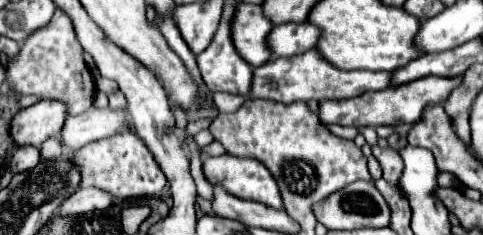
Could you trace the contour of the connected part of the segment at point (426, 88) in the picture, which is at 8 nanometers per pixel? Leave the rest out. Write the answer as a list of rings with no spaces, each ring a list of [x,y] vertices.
[[[426,76],[420,80],[414,80],[410,84],[394,86],[388,90],[378,90],[378,92],[364,92],[356,98],[348,100],[328,100],[328,102],[318,102],[320,104],[320,122],[324,124],[340,124],[340,126],[356,126],[356,128],[366,128],[366,126],[398,126],[398,124],[414,124],[420,120],[420,114],[424,106],[428,104],[438,104],[448,98],[452,88],[460,84],[462,78],[440,78],[440,76]]]

